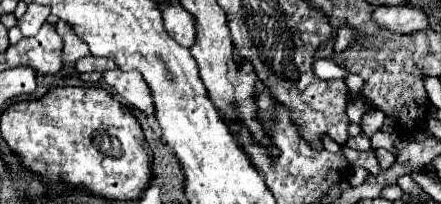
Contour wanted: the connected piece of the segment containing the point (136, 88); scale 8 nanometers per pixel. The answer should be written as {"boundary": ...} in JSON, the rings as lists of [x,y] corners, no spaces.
{"boundary":[[[111,69],[103,73],[103,79],[131,105],[141,109],[147,115],[153,115],[153,95],[149,91],[149,85],[145,83],[143,75],[139,71],[121,71],[121,69]]]}

